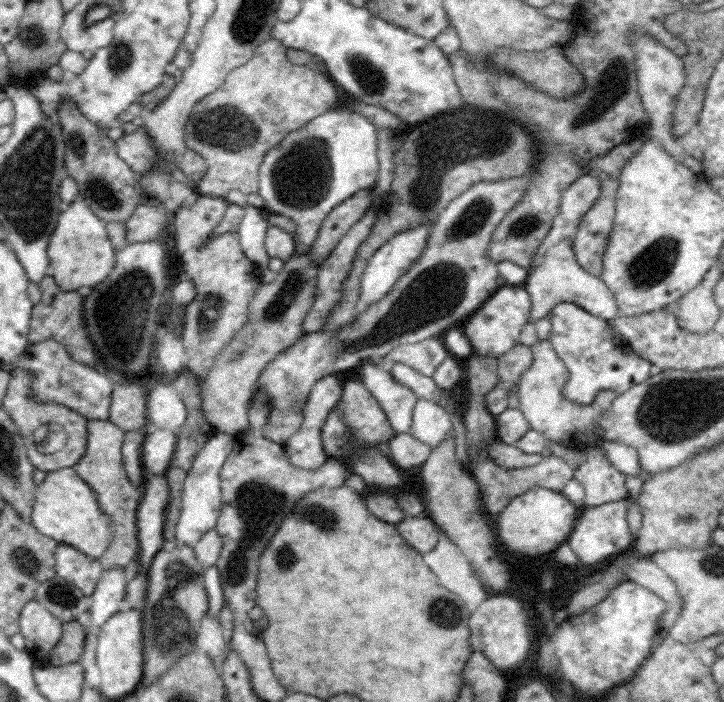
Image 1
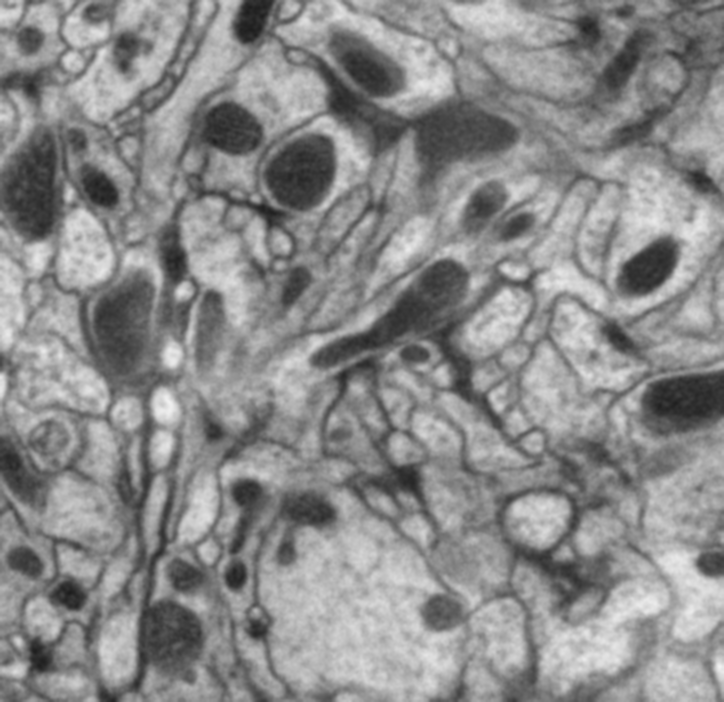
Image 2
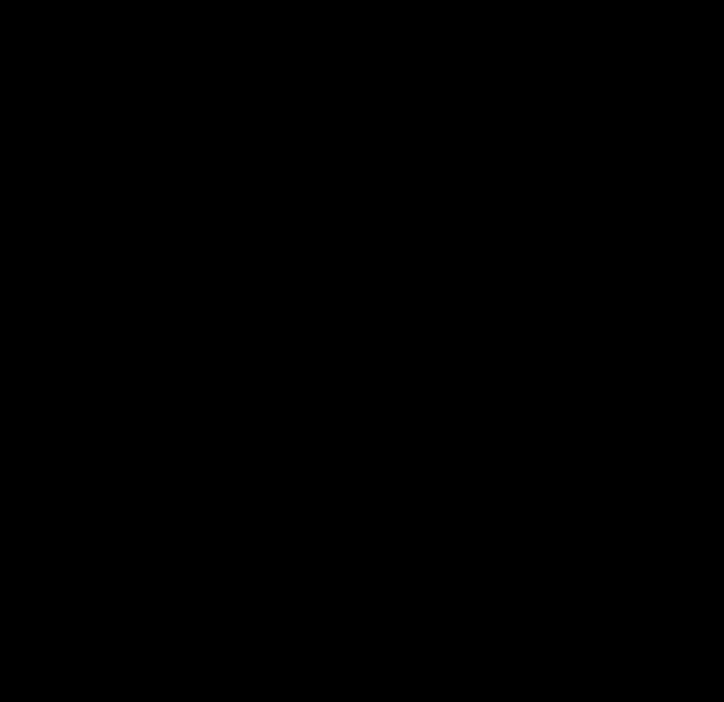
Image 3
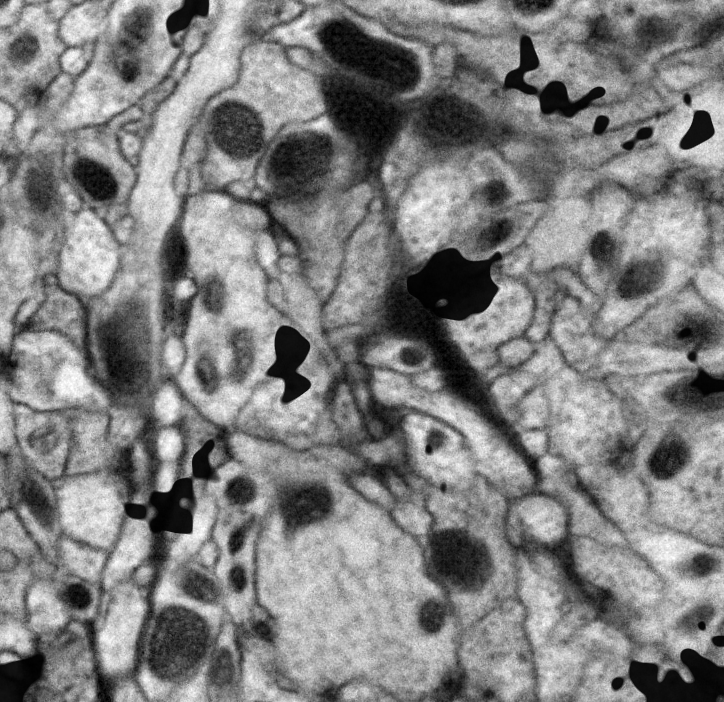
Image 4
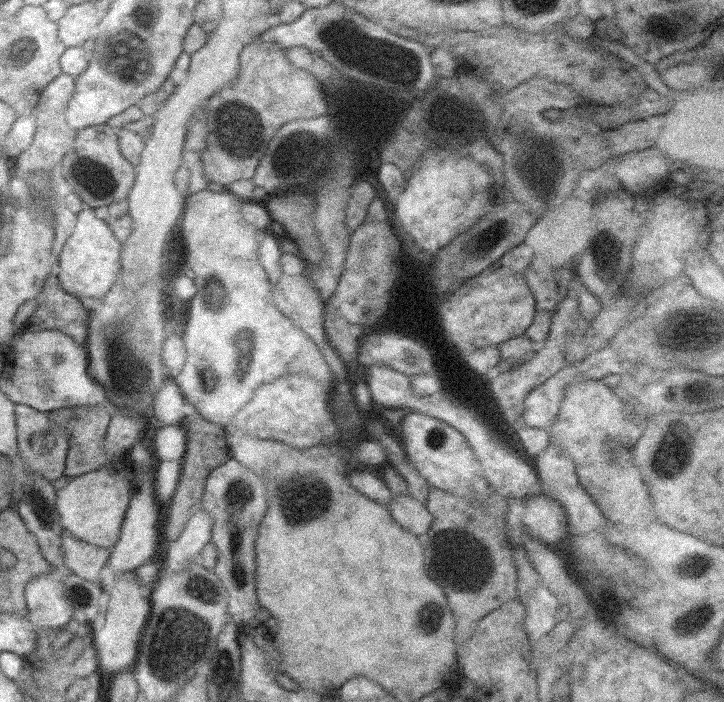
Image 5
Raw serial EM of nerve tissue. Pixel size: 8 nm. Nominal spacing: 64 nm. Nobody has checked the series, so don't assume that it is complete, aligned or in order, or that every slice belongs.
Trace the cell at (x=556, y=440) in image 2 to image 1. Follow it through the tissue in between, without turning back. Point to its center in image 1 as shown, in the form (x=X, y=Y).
(x=541, y=394)

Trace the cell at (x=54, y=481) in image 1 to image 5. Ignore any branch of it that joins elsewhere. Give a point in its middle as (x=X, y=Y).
(x=92, y=507)

